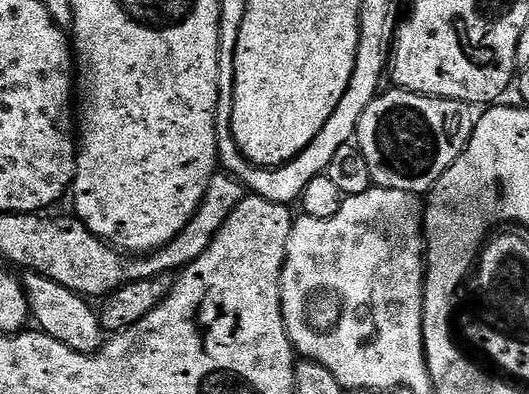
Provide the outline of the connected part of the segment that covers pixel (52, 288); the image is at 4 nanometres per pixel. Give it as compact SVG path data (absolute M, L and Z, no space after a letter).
M33 272L23 273L20 281L26 292L26 302L30 306L29 317L41 333L52 336L52 340L60 340L60 344L81 354L93 354L102 347L102 323L95 307L93 310L90 307L93 305L83 295L64 288L62 284L56 284L51 278Z

